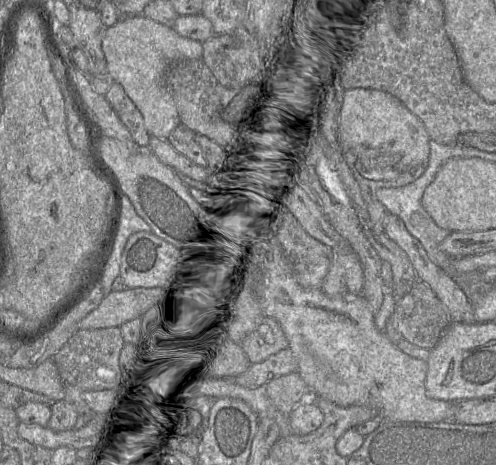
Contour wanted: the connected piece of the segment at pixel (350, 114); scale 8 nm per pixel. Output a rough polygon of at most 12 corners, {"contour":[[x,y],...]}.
{"contour":[[376,89],[338,92],[338,156],[358,183],[370,234],[384,233],[379,188],[415,181],[422,122]]}

